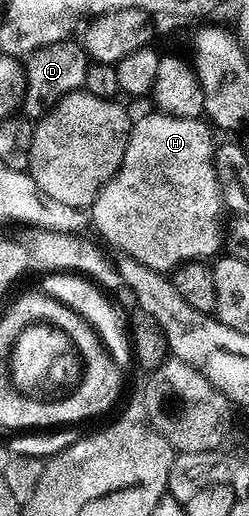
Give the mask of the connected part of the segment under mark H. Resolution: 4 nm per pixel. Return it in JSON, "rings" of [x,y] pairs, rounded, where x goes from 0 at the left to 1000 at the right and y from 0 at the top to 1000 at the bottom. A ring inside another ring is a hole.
{"rings":[[[606,217],[578,221],[558,231],[534,234],[530,254],[514,258],[514,277],[506,295],[490,302],[490,318],[474,333],[418,359],[410,372],[394,372],[386,386],[369,390],[361,401],[361,430],[386,446],[454,477],[458,483],[482,484],[486,494],[554,504],[554,512],[586,512],[586,519],[639,523],[647,527],[691,527],[727,512],[755,508],[799,508],[807,504],[851,504],[888,490],[892,484],[892,438],[884,446],[884,407],[892,409],[892,386],[884,380],[884,359],[867,339],[867,285],[871,269],[851,269],[859,252],[831,234],[803,229],[719,229],[683,221]]]}

